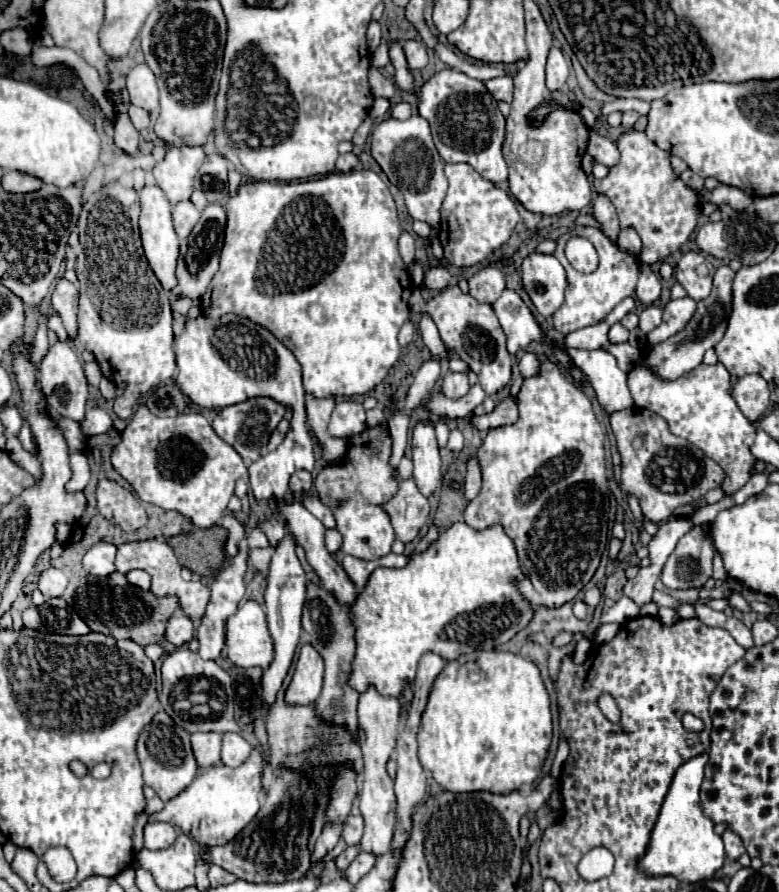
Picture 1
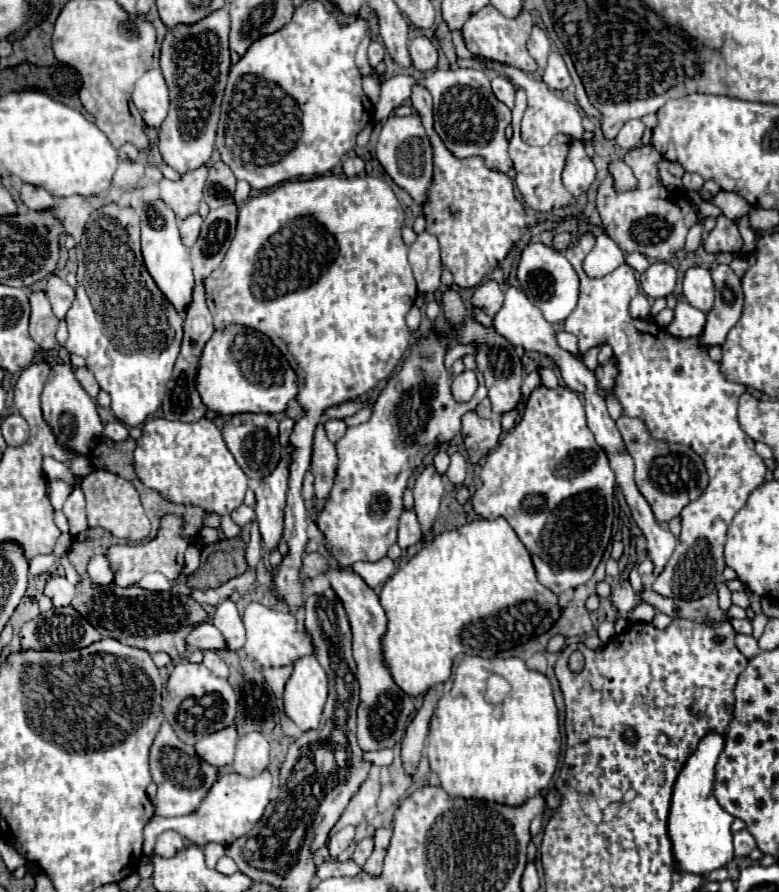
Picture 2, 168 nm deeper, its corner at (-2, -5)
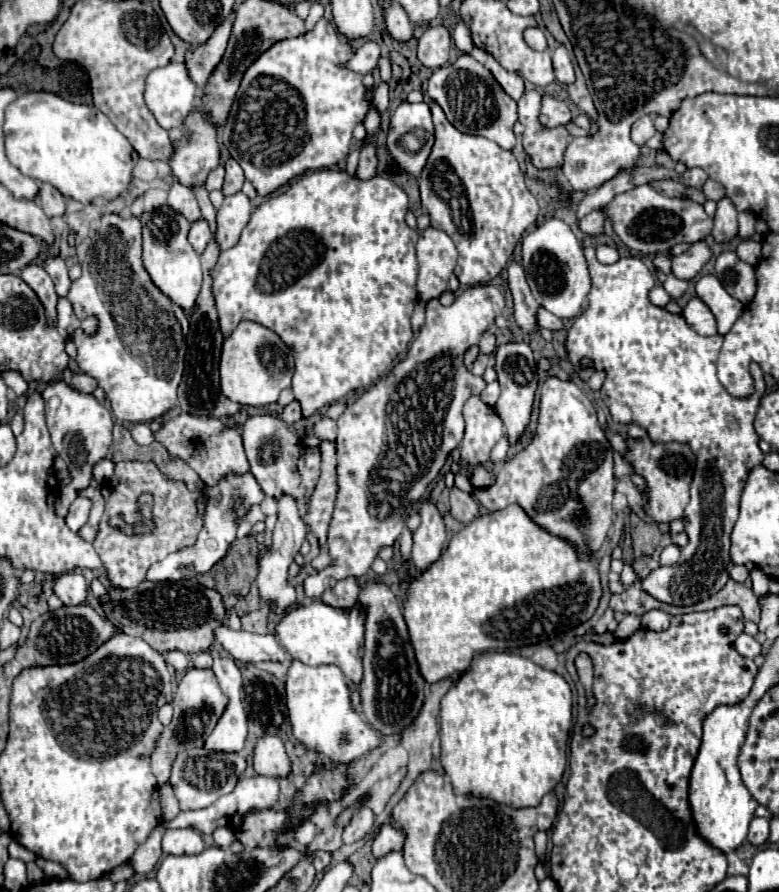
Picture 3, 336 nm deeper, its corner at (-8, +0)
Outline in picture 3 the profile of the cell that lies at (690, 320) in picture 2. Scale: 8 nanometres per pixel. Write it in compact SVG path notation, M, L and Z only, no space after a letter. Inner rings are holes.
M690 299L688 305L682 309L682 317L686 323L700 335L716 335L716 319L712 311L698 299Z

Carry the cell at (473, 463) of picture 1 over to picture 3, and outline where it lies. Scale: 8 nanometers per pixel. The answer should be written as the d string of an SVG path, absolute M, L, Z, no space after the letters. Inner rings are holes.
M452 487L450 489L450 511L452 511L454 519L470 523L472 519L478 517L480 505L470 493L464 493L458 487Z

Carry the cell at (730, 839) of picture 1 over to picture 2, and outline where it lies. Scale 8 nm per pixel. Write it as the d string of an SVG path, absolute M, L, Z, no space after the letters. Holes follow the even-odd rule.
M740 830L740 832L734 834L734 854L738 858L748 856L754 848L756 848L756 840L748 830Z

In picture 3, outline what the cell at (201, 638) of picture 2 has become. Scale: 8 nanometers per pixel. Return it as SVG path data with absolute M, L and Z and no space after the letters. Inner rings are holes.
M222 623L218 629L214 629L214 637L240 663L288 659L288 653L280 647L274 635L256 635L244 629L234 631L226 623Z

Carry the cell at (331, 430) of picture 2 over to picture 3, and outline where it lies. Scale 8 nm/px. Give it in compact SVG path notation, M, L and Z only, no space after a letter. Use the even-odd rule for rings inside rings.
M322 417L316 425L314 425L314 433L320 437L320 439L330 439L330 441L336 441L336 421L332 421L330 417Z

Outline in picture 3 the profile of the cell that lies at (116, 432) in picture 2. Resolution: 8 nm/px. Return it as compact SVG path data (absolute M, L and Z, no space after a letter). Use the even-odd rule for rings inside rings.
M144 423L132 425L132 427L130 427L130 433L132 433L132 439L134 439L138 445L150 445L150 443L154 441L150 427L144 425Z

